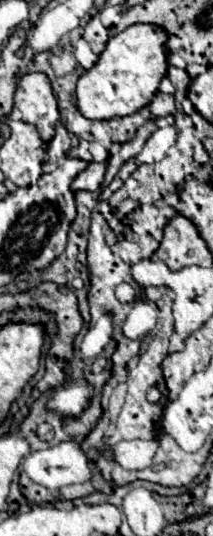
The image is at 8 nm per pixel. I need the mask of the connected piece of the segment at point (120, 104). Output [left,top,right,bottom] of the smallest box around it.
[78,23,166,119]

